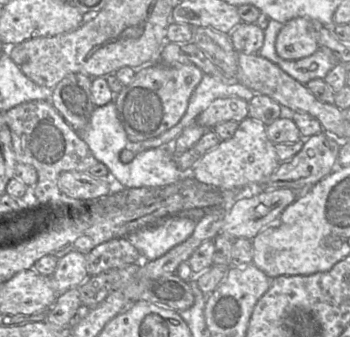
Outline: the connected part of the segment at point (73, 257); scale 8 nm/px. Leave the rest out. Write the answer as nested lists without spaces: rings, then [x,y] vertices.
[[[77,251],[58,258],[56,269],[51,276],[53,288],[58,294],[77,288],[87,277],[85,254]]]

